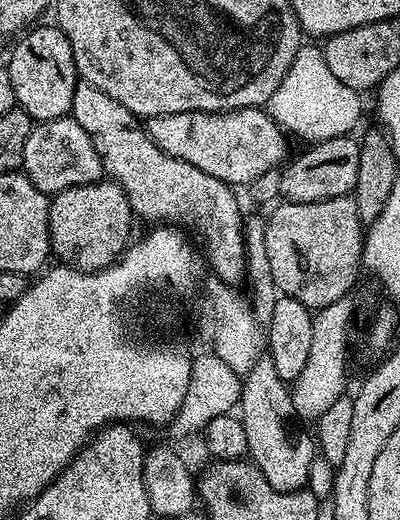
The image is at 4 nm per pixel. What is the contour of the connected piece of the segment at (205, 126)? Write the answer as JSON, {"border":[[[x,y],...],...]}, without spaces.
{"border":[[[266,108],[234,109],[224,113],[206,113],[205,111],[181,111],[177,115],[157,115],[145,121],[148,135],[165,151],[165,155],[173,155],[173,159],[185,159],[185,163],[193,163],[205,175],[213,175],[213,179],[221,179],[232,187],[250,186],[251,181],[262,177],[270,169],[278,169],[288,160],[288,134],[279,127]]]}

